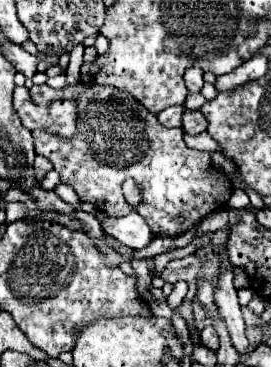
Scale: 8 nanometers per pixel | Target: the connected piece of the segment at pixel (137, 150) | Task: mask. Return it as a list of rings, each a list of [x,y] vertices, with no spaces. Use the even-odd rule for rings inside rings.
[[[78,82],[76,86],[64,88],[64,90],[52,90],[46,84],[42,86],[32,86],[30,96],[36,104],[50,104],[54,100],[74,100],[80,108],[80,118],[78,118],[78,134],[72,140],[64,140],[58,136],[52,136],[44,130],[34,130],[34,148],[36,154],[48,158],[54,166],[54,170],[62,176],[62,182],[72,186],[76,194],[80,196],[82,202],[92,202],[98,210],[106,212],[108,216],[126,216],[132,210],[136,210],[146,224],[152,228],[152,234],[158,236],[182,236],[196,228],[200,220],[204,220],[210,212],[224,208],[228,198],[232,196],[232,186],[230,178],[226,178],[220,170],[212,168],[210,152],[200,152],[200,150],[190,150],[182,136],[184,132],[180,128],[166,128],[158,122],[154,114],[150,114],[140,102],[130,98],[128,94],[118,92],[116,88],[102,88],[94,82],[82,84]],[[126,178],[134,178],[140,184],[142,190],[142,204],[136,208],[130,208],[122,196],[122,182]]]

